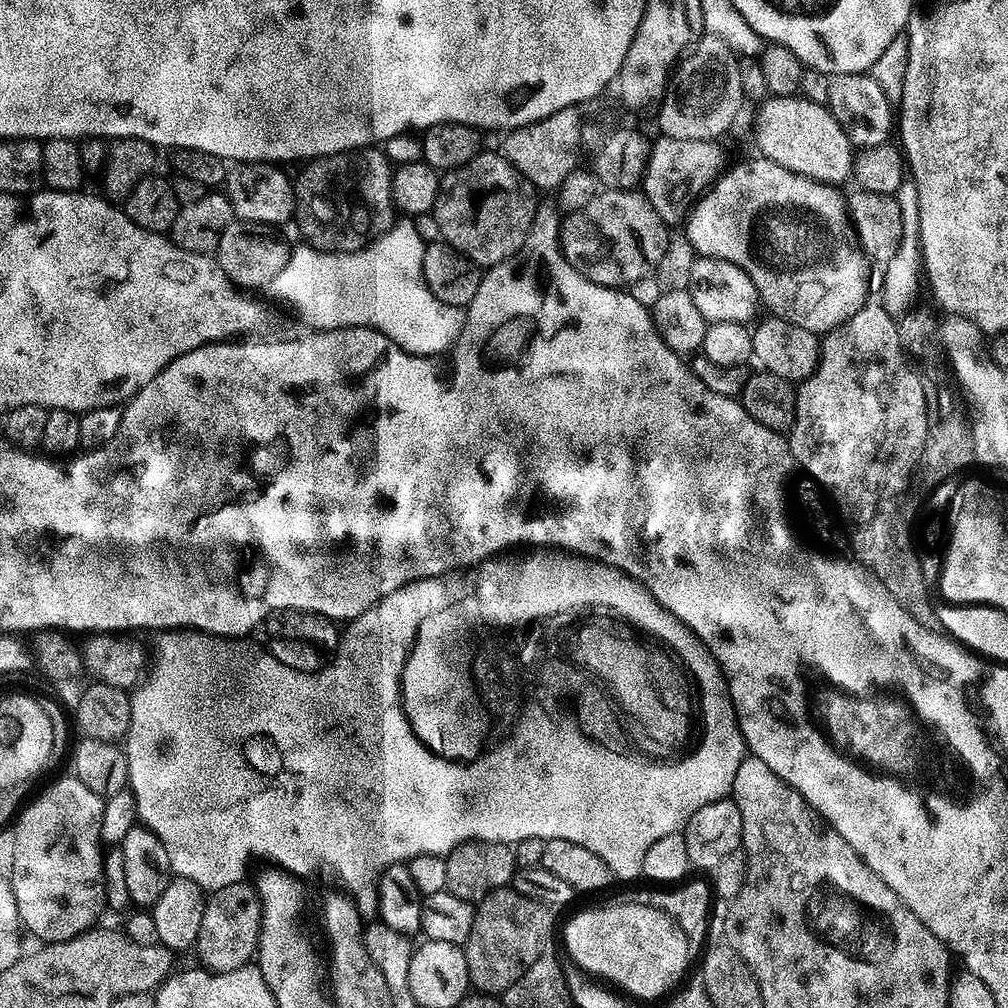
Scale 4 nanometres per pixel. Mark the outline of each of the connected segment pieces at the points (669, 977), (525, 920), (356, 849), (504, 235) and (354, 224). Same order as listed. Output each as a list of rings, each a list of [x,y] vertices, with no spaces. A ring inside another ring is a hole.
[[[631,902],[612,904],[609,908],[592,908],[589,912],[580,912],[570,917],[564,928],[564,944],[568,947],[567,959],[581,972],[619,990],[625,997],[636,1002],[656,1000],[664,995],[667,997],[681,983],[679,980],[688,968],[690,953],[686,934],[682,934],[680,927],[665,912]]]
[[[511,887],[500,888],[479,901],[470,938],[463,945],[469,985],[485,994],[502,994],[514,986],[549,947],[552,916],[549,909],[530,898],[522,898],[522,894],[513,892]]]
[[[532,550],[529,552],[532,552],[529,556],[509,555],[507,558],[493,558],[487,563],[477,564],[475,568],[461,570],[446,576],[436,576],[433,580],[417,580],[405,588],[400,588],[394,595],[380,601],[375,608],[371,608],[366,614],[359,616],[357,620],[351,621],[343,629],[340,646],[335,649],[333,656],[336,657],[333,658],[332,664],[325,663],[317,672],[290,670],[290,666],[282,666],[282,662],[278,662],[278,658],[269,654],[267,647],[260,645],[259,648],[258,645],[251,644],[251,639],[248,638],[213,636],[211,632],[197,632],[195,630],[165,631],[161,635],[164,637],[160,640],[160,657],[157,660],[155,657],[150,677],[131,693],[132,709],[130,710],[130,730],[126,737],[126,751],[128,753],[128,788],[136,803],[139,823],[155,834],[162,842],[162,846],[166,846],[166,854],[170,854],[170,866],[173,873],[198,882],[198,886],[203,888],[205,893],[211,894],[226,886],[245,883],[247,876],[244,875],[247,874],[252,860],[269,860],[272,863],[269,865],[286,873],[291,873],[297,878],[309,878],[308,876],[314,875],[315,872],[329,872],[330,875],[340,879],[341,886],[349,892],[345,893],[360,913],[365,917],[375,917],[380,907],[378,891],[380,876],[391,864],[409,862],[416,855],[422,854],[447,857],[449,852],[455,850],[458,845],[465,844],[467,840],[502,842],[514,846],[522,838],[542,838],[543,840],[566,838],[566,842],[578,842],[578,846],[586,846],[586,850],[594,850],[594,854],[598,854],[598,858],[602,858],[602,862],[606,862],[606,866],[610,866],[612,875],[617,881],[636,879],[639,881],[644,875],[642,862],[646,859],[646,850],[650,850],[650,846],[654,846],[654,842],[658,842],[658,838],[681,831],[688,819],[698,810],[702,810],[702,806],[725,799],[734,786],[734,774],[738,774],[738,766],[744,761],[746,755],[744,735],[738,726],[738,718],[728,693],[726,678],[722,674],[722,666],[718,666],[714,654],[710,654],[710,650],[702,642],[702,638],[698,638],[698,634],[694,634],[694,630],[690,630],[690,626],[686,626],[679,617],[670,614],[670,610],[663,608],[659,601],[650,594],[648,588],[639,584],[632,576],[627,576],[621,568],[604,564],[601,560],[589,560],[587,556],[569,554],[563,550]],[[568,604],[613,604],[616,608],[620,608],[620,612],[624,612],[624,616],[632,616],[632,620],[636,620],[636,624],[644,624],[644,628],[656,632],[656,636],[664,636],[664,640],[668,640],[668,644],[672,644],[672,648],[676,648],[676,652],[680,652],[680,656],[684,656],[684,660],[688,660],[688,664],[692,664],[692,672],[696,672],[696,677],[700,680],[700,688],[706,690],[706,723],[708,724],[708,737],[704,739],[704,748],[700,748],[700,752],[696,752],[696,756],[676,756],[676,748],[680,748],[680,744],[688,744],[688,740],[696,740],[696,736],[700,736],[700,732],[696,732],[696,716],[692,716],[692,700],[688,700],[688,691],[686,691],[684,680],[680,676],[676,664],[672,664],[672,660],[668,660],[668,656],[664,656],[664,652],[660,652],[660,648],[649,646],[647,642],[640,641],[633,632],[628,632],[628,628],[604,620],[604,616],[588,616],[588,612],[580,612],[580,616],[572,616],[572,612],[564,612],[564,608],[568,608]]]
[[[481,151],[466,166],[445,172],[434,209],[439,239],[487,270],[514,256],[534,222],[538,189],[503,155]]]
[[[376,146],[370,148],[357,148],[351,152],[339,152],[333,156],[319,156],[316,160],[307,161],[307,163],[300,169],[300,176],[294,181],[296,190],[296,210],[294,213],[294,220],[295,223],[300,223],[300,232],[305,236],[301,237],[303,237],[311,247],[318,249],[319,252],[357,252],[357,250],[372,243],[372,241],[376,240],[382,234],[389,232],[398,216],[396,205],[392,203],[393,171],[393,165],[389,164],[383,151]]]

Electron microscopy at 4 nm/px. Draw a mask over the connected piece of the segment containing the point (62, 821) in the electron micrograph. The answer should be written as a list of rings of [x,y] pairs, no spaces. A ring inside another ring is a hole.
[[[75,778],[56,780],[33,804],[25,803],[15,817],[12,832],[12,872],[10,883],[20,922],[25,933],[33,932],[44,944],[61,944],[82,935],[97,923],[100,907],[105,907],[104,861],[99,827],[105,801]]]

